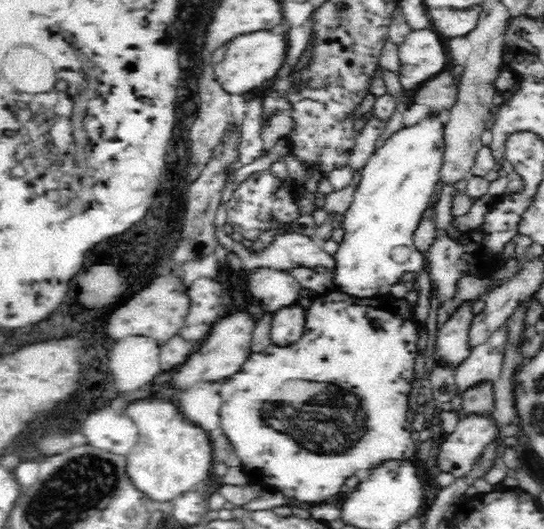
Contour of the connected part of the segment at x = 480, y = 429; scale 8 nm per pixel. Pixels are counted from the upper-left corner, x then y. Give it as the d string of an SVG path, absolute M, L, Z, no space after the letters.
M462 415L456 428L450 434L445 434L439 445L439 451L435 455L435 467L440 472L450 473L455 478L465 477L476 462L477 457L482 454L485 446L488 446L498 433L494 426L492 417L481 417L480 415Z

